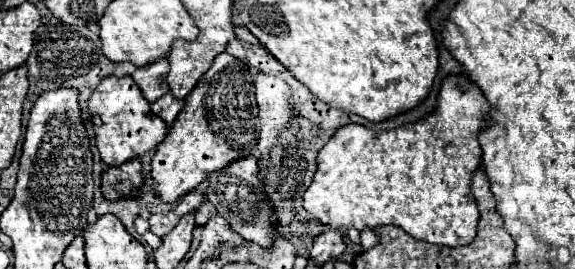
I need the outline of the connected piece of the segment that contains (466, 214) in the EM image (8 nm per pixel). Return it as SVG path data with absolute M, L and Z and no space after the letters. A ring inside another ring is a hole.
M460 73L448 75L442 81L434 111L414 123L384 131L382 135L376 135L364 125L338 127L318 153L318 171L304 193L304 209L320 223L332 225L332 229L356 227L362 231L362 227L398 225L408 235L426 243L448 247L470 243L480 219L476 199L470 191L470 177L482 161L476 135L486 113L488 103L480 87L466 73Z

